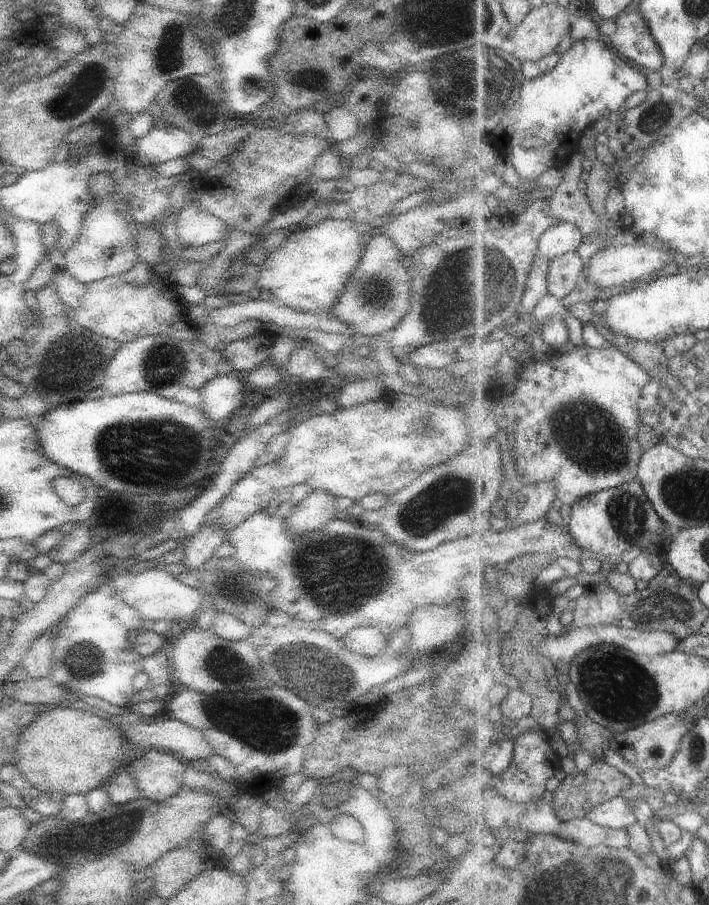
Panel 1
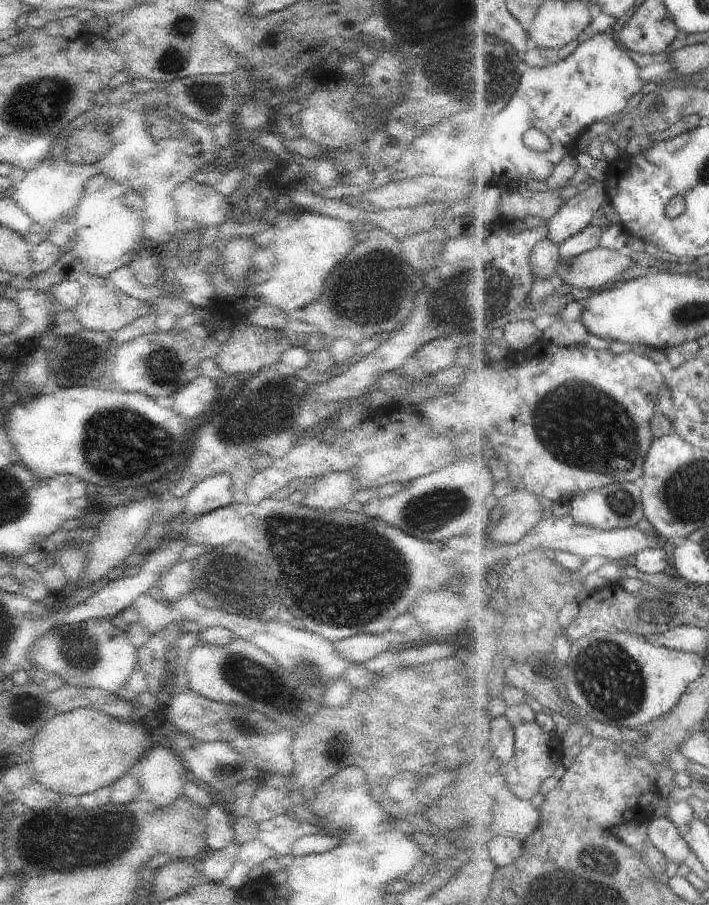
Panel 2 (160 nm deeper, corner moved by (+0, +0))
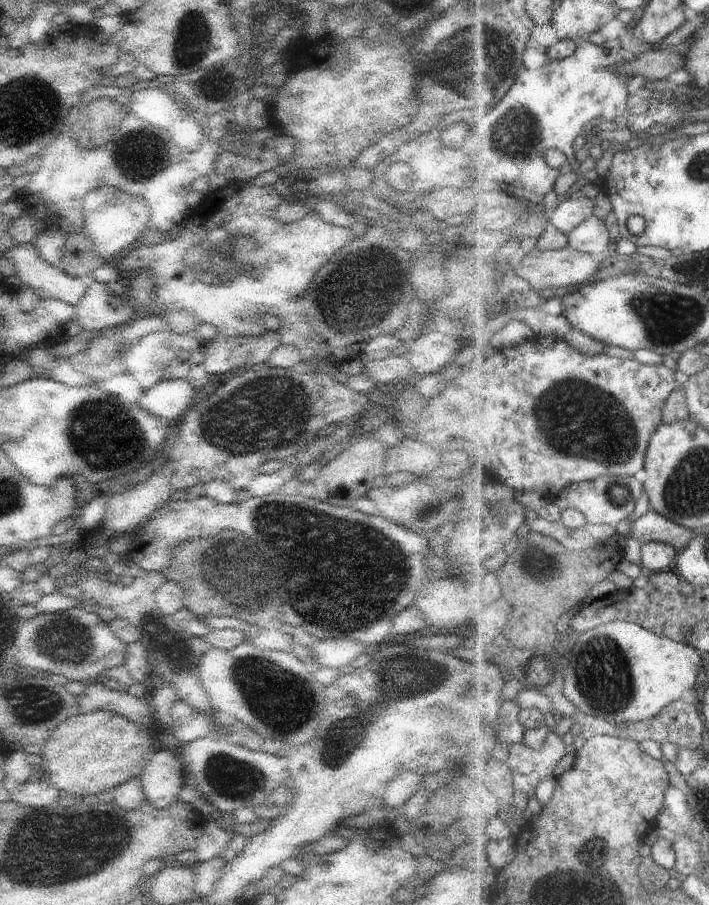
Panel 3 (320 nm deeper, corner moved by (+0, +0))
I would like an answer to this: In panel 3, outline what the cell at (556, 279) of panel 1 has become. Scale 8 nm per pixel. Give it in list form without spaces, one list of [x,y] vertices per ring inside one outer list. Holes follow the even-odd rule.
[[[595,215],[582,222],[568,234],[568,246],[586,253],[605,255],[610,234],[605,222]]]

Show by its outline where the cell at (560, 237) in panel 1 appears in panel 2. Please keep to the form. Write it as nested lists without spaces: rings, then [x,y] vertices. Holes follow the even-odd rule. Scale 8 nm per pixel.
[[[597,181],[586,191],[577,192],[545,224],[547,239],[561,244],[579,234],[592,222],[595,213],[609,199],[604,181]]]

